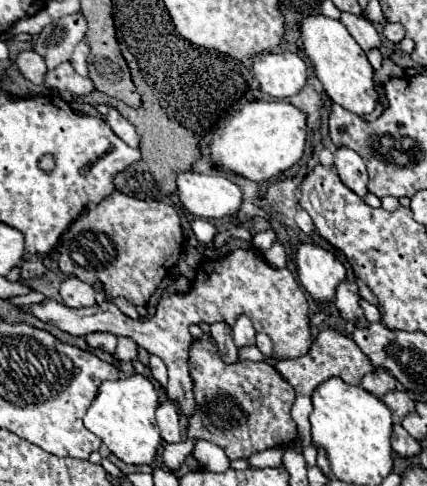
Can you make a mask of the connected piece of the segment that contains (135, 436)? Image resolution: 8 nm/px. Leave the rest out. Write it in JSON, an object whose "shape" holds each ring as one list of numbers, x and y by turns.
{"shape":[[132,375,118,381,106,381,102,383,98,397,84,415,84,425,94,435,98,435,102,443,124,463,150,465,156,457,158,447,162,445,160,429,156,425,154,415,156,407,158,407,158,393,146,377]]}

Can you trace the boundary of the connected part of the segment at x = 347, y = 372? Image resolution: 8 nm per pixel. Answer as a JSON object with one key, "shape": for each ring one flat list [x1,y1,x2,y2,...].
{"shape":[[326,329,326,331,320,331,320,335,316,337,316,341,312,343,310,347,310,353,306,357,298,357,294,361,278,361,276,365,278,373,294,387,296,391,296,401,292,405,292,417,294,421,298,423,298,437,292,445,288,445,290,449,296,449,296,451,302,451,304,447,310,445,310,421,308,421,308,415,310,415,310,409,312,409,312,393,314,389,330,379,330,377,342,377,342,381,346,381,348,385,358,385,360,379,370,371,370,369,376,369,374,365,370,365,370,361,366,361,366,355,358,349,358,345,354,345,354,341,344,335,344,333,338,333,334,329]]}

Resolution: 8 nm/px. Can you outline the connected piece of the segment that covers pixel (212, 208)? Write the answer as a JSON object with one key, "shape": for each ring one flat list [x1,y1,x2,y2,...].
{"shape":[[194,171,178,175,178,197,192,215,204,219,234,215,242,205,242,189,228,177]]}

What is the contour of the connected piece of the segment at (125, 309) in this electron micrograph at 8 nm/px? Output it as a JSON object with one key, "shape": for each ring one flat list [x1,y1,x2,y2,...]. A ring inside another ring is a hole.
{"shape":[[116,297,116,299,112,299,112,303,114,303,126,317,130,317,130,319,138,319,138,311,136,311,136,307,134,307,130,301,126,301,124,297]]}

